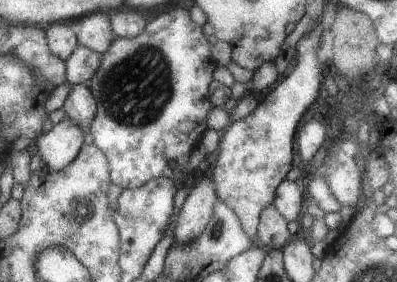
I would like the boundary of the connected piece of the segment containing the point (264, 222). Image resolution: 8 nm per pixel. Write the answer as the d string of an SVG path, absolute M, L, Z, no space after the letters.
M267 205L260 212L256 228L257 240L272 249L282 249L291 240L292 235L287 231L286 218L271 205Z

